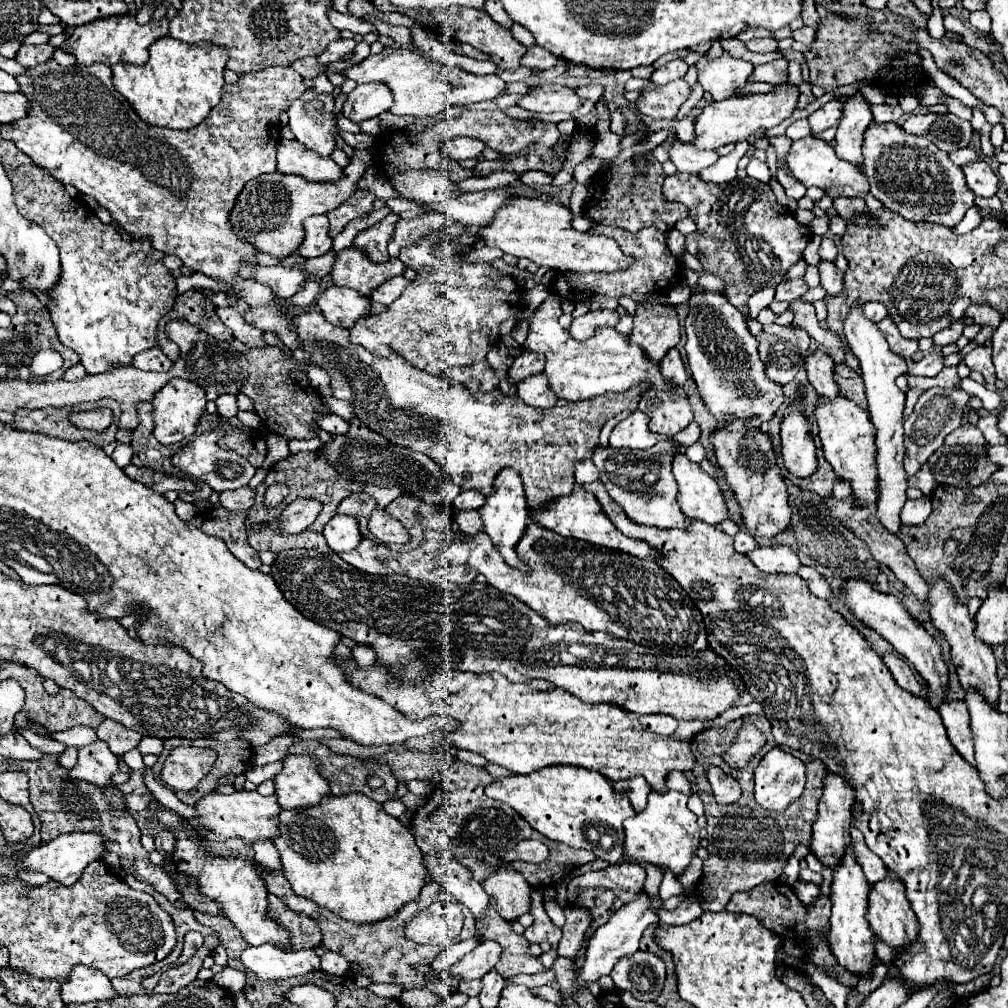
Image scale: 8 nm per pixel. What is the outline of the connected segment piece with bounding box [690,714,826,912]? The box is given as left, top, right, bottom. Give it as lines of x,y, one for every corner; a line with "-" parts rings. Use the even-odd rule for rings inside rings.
764,714
742,716
734,722
730,722
724,730
702,730
690,740
690,750
692,750
692,754
696,754
696,766
694,766
692,774
696,776
698,796
704,804
704,810
706,810
704,816
706,816
706,830
708,830
708,836
706,836
708,858
704,860
702,876
696,884
696,894
702,896
702,900
700,900
702,910
722,912
734,892
752,890
754,886
758,886
762,882
778,880
780,870
786,866
796,844
798,842
806,842
806,844
810,842
812,824
816,820
816,810
818,810
818,800
822,796
822,780
826,776
826,770
824,770
820,760
806,758
802,752
786,748
786,752
792,752
796,758
800,758
806,764
806,788
804,788
802,796
796,798
784,812
768,812
754,802
754,768
758,766
760,758
763,758
764,754
772,750
774,746
776,746
776,742
770,734
770,724
768,724
-
742,724
754,724
756,728
760,728
766,736
766,746
752,758
752,762
746,768
734,770
728,764
724,764
722,752
730,746
728,740
734,738
736,730
-
712,766
722,768
726,774
730,774
732,778
738,780
738,784
742,786
742,796
740,796
738,802
722,806
714,800
712,788
706,780
706,770
712,768

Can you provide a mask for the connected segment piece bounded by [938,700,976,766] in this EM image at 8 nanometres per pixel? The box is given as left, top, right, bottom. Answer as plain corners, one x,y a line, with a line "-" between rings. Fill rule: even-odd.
946,700
938,708
938,712
942,716
944,728
948,732
952,746
956,748
956,752
962,754
962,758
968,760
968,764
976,766
974,742
972,742
972,734
970,734
970,714
968,714
964,700
956,700
956,702

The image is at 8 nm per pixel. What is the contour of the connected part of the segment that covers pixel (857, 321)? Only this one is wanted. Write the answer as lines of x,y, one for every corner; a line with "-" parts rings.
856,304
856,308
850,308
848,316
846,316
846,324
844,324
844,336
846,342
850,346
850,350
854,352
854,356
860,362
860,370
862,370
862,378
866,384
866,396
868,396
868,412
872,418
872,424
876,428
876,464
878,464
878,482
880,482
880,496
878,496
878,518
884,524
886,530
890,532
898,532
900,528
900,510
902,504
906,502
906,488
908,488
908,480
906,480
906,472
902,468
902,458
904,458
904,392
900,392
894,386
894,380
904,374
908,370
906,362
890,352
886,338
882,336
882,332
878,330
878,326
874,322
870,322
864,316
862,304

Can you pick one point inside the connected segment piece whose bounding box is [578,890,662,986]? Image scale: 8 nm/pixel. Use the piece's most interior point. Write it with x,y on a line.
619,937

